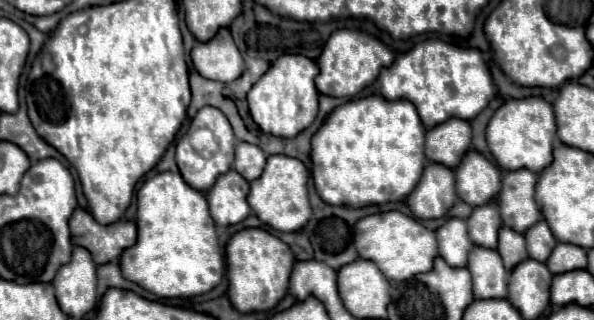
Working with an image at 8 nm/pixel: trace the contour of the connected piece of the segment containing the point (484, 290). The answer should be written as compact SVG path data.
M474 247L470 251L468 269L472 273L476 299L492 299L492 297L504 299L506 297L508 273L504 269L504 263L498 251L490 251L488 247Z

